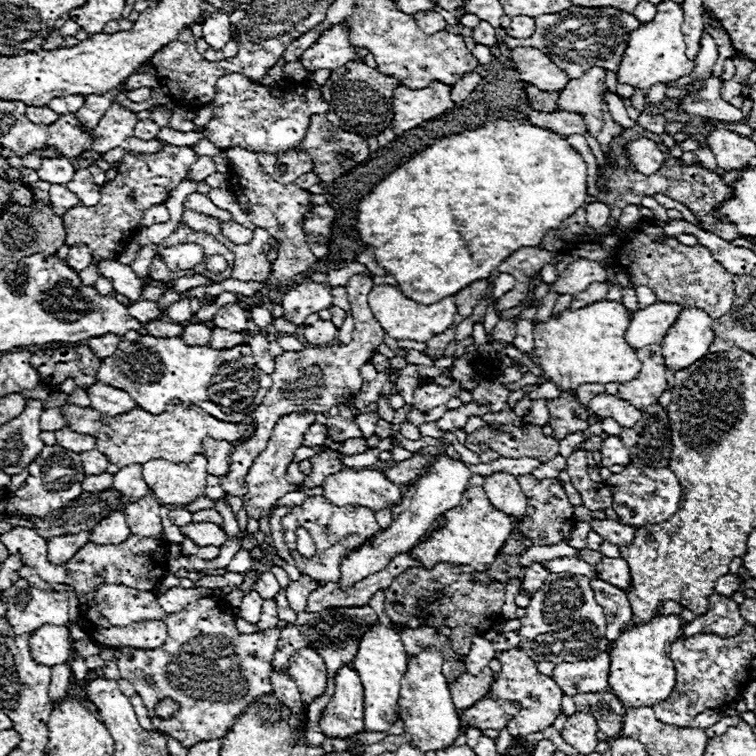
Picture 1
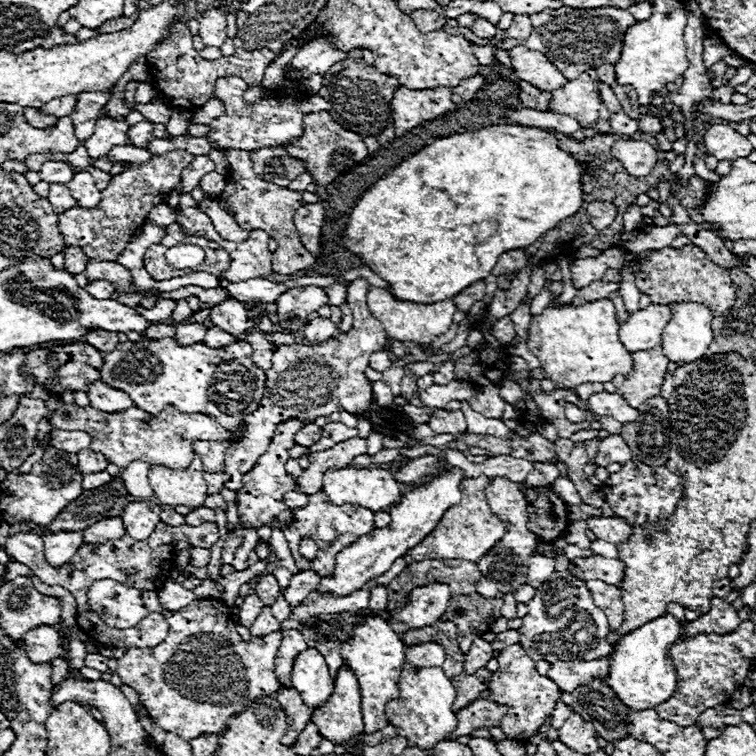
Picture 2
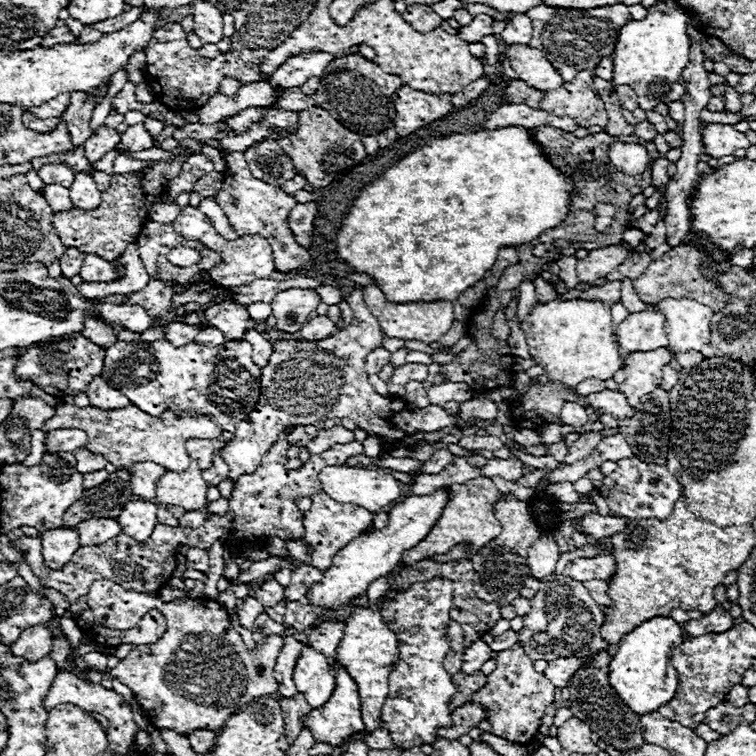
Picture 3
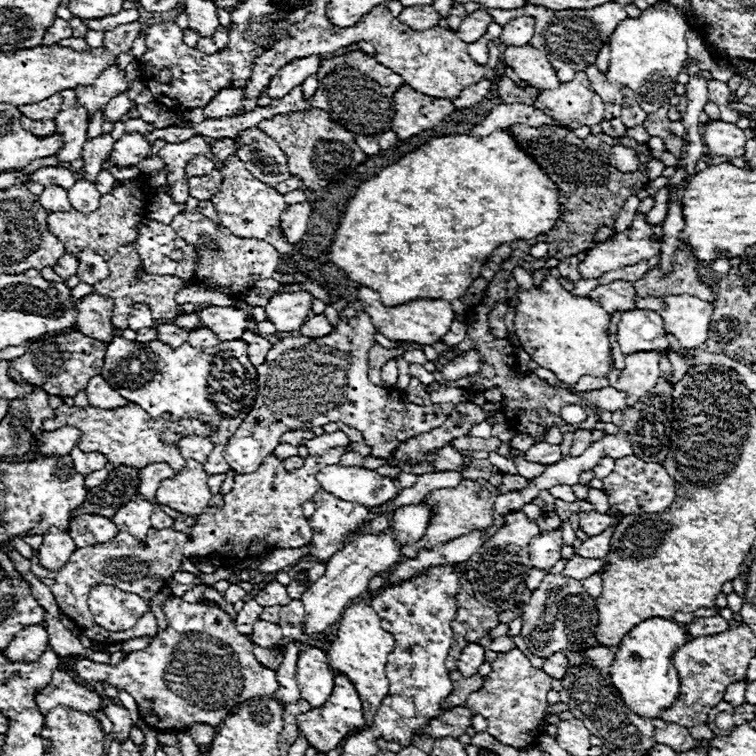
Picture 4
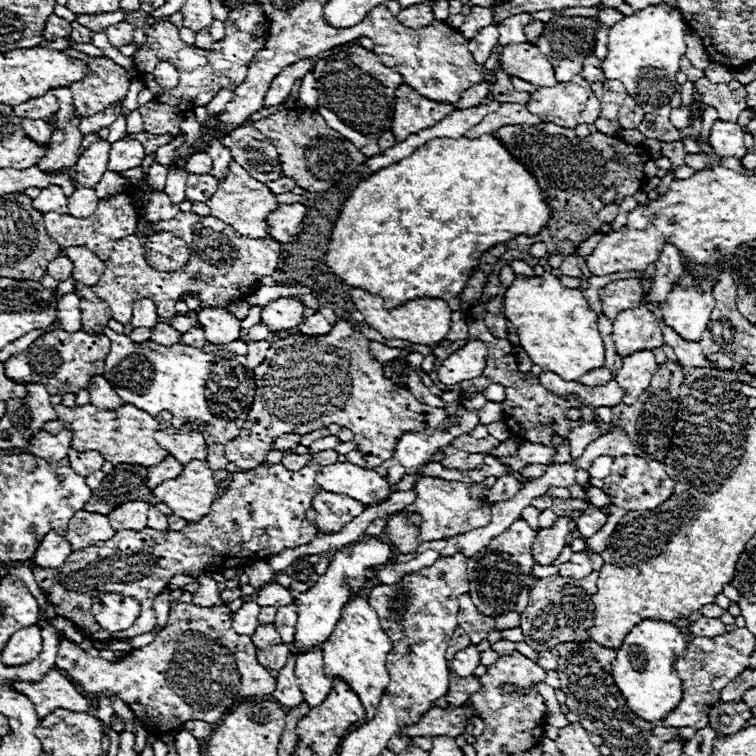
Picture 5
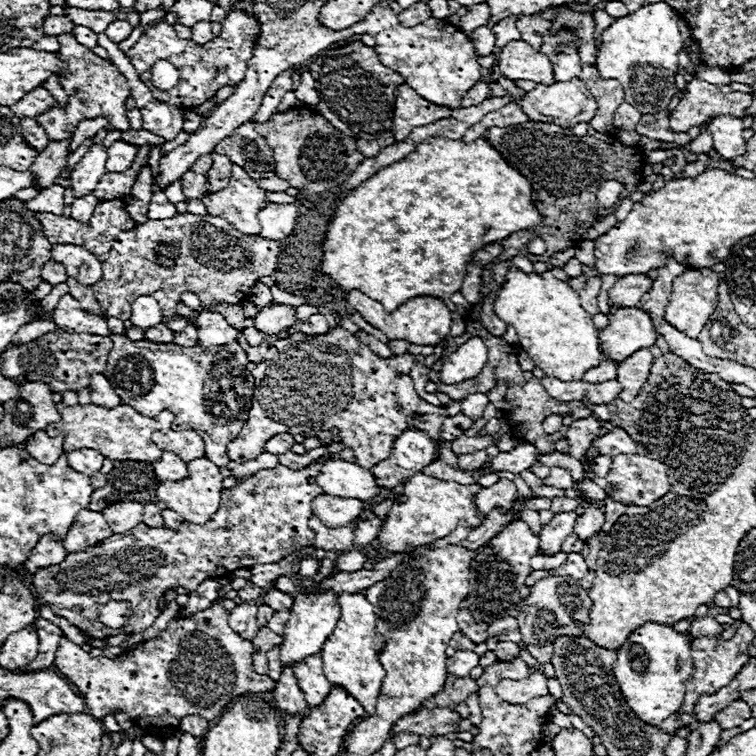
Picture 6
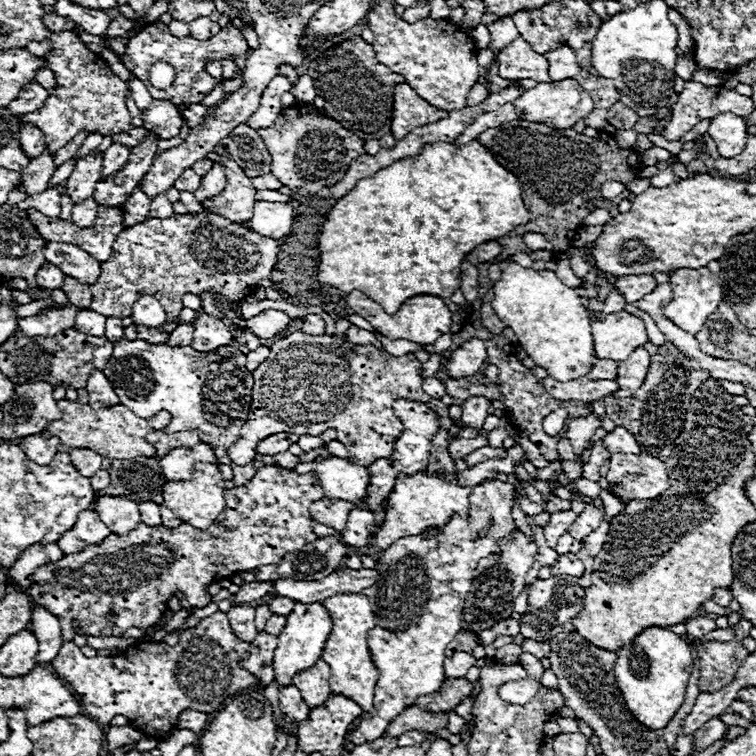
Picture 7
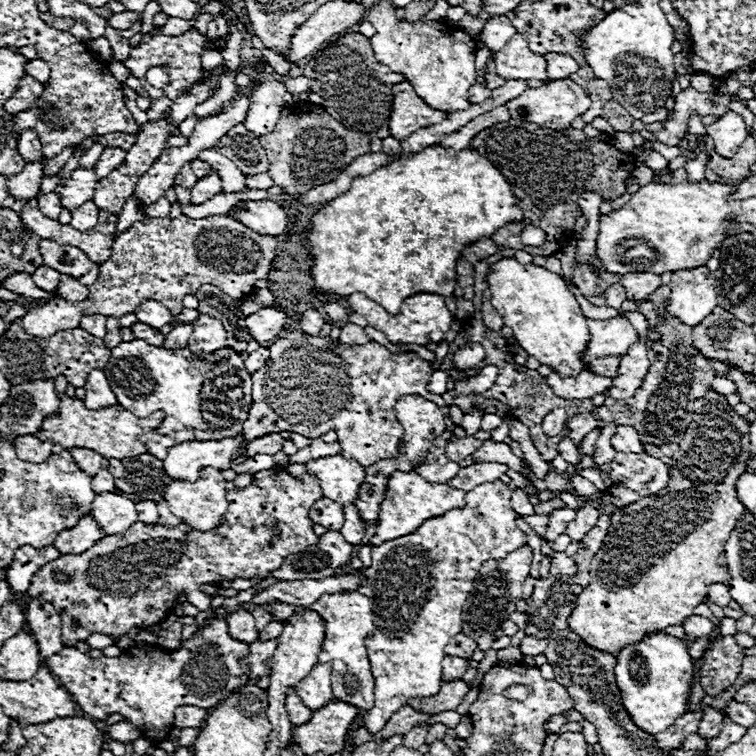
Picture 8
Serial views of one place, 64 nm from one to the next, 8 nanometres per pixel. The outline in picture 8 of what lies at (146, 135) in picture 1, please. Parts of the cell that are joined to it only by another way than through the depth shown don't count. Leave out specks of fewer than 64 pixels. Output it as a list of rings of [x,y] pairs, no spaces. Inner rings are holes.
[[[106,148],[102,154],[100,154],[100,158],[98,158],[98,162],[94,164],[94,174],[96,174],[96,178],[98,180],[102,180],[104,176],[108,176],[122,160],[124,160],[124,150],[120,150],[120,148]]]

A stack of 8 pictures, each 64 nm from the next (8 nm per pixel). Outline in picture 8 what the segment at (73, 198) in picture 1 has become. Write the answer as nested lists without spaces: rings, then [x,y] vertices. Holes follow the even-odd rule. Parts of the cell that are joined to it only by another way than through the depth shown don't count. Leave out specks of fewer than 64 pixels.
[[[50,192],[50,194],[44,194],[38,198],[38,208],[40,212],[44,212],[44,216],[48,216],[50,220],[56,220],[62,206],[60,206],[60,196],[56,192]]]

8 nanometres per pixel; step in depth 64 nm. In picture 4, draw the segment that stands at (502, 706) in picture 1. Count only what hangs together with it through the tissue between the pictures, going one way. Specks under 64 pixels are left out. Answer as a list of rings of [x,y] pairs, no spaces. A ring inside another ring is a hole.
[[[464,706],[460,708],[450,708],[450,710],[444,710],[440,712],[440,716],[432,718],[422,734],[424,736],[432,736],[432,738],[444,738],[444,736],[452,736],[452,738],[458,738],[462,734],[466,734],[466,728],[472,724],[472,712]]]

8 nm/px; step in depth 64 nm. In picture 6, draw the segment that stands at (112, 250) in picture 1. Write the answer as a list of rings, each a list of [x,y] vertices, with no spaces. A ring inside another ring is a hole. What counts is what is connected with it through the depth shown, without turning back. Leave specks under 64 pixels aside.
[[[112,200],[112,204],[98,204],[96,212],[92,216],[92,220],[88,224],[82,224],[74,220],[72,217],[56,216],[54,214],[44,214],[36,212],[36,218],[42,226],[44,236],[52,242],[52,244],[78,244],[88,248],[88,252],[92,252],[100,262],[108,260],[108,252],[112,250],[112,242],[116,240],[116,236],[124,230],[134,228],[136,222],[132,222],[132,218],[126,212],[126,204],[122,200]]]

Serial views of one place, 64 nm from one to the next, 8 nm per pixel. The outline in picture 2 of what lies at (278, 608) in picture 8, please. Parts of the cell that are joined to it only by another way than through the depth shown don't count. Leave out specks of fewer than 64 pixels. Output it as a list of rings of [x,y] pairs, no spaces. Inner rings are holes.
[[[264,574],[256,582],[254,592],[256,592],[256,596],[260,596],[260,600],[262,600],[264,606],[272,606],[276,602],[276,598],[282,594],[282,588],[278,586],[278,582],[276,582],[276,578],[272,574]]]

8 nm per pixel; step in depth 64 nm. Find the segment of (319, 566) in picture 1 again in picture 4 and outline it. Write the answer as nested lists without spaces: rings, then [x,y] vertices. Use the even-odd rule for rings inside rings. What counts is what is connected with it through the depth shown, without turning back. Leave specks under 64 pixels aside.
[[[320,490],[312,502],[316,504],[316,510],[310,518],[314,530],[310,544],[316,554],[310,556],[320,562],[328,562],[328,558],[348,542],[350,530],[368,518],[368,508],[338,500],[324,490]]]

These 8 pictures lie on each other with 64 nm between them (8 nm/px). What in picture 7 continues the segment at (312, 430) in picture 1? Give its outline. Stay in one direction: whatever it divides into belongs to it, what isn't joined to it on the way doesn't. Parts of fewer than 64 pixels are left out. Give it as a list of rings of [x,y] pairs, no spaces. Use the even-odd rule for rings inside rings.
[[[272,434],[264,440],[260,440],[260,444],[256,444],[256,452],[258,454],[268,454],[268,456],[274,456],[276,452],[286,452],[290,446],[290,440],[288,440],[288,434]]]

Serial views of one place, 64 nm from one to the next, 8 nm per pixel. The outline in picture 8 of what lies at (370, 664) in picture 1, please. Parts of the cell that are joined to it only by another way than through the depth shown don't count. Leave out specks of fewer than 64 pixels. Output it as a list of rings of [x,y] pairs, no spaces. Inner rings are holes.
[[[336,592],[336,594],[322,594],[308,608],[318,612],[324,622],[324,642],[318,654],[318,662],[332,666],[330,672],[332,672],[334,698],[348,702],[360,710],[370,710],[374,706],[374,676],[364,646],[364,638],[376,630],[372,622],[370,600],[358,592]]]

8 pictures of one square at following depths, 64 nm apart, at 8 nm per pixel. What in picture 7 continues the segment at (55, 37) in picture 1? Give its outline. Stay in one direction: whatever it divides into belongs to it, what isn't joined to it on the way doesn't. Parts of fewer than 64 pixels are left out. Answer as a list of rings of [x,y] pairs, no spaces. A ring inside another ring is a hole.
[[[46,14],[44,24],[52,32],[64,32],[64,30],[72,30],[76,26],[76,24],[72,24],[72,20],[64,20],[64,16],[56,16],[56,14]]]

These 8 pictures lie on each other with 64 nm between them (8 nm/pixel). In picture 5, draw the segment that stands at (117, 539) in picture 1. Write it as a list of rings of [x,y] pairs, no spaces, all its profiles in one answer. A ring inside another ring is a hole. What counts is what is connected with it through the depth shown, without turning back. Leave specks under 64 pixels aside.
[[[80,510],[76,512],[76,516],[72,516],[66,532],[66,540],[70,542],[72,550],[94,546],[98,542],[110,540],[112,536],[114,536],[114,530],[104,514],[92,514],[86,510]]]

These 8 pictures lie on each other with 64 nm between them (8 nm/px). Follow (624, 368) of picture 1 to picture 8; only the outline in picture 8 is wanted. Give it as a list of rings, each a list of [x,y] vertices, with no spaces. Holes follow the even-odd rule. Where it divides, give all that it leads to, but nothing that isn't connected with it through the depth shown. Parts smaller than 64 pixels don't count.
[[[502,258],[490,266],[486,282],[492,292],[492,306],[530,356],[540,364],[550,364],[562,376],[574,376],[586,366],[580,362],[580,352],[584,352],[590,338],[586,316],[554,272],[534,264],[520,264],[516,258]]]

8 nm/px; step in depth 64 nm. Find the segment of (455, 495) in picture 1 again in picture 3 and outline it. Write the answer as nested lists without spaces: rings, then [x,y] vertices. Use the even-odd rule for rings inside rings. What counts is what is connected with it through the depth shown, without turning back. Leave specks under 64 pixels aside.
[[[446,488],[436,490],[430,496],[410,496],[404,502],[396,504],[390,508],[390,524],[384,530],[374,530],[360,534],[354,538],[346,548],[338,550],[332,566],[324,572],[324,578],[308,590],[306,598],[312,608],[322,608],[322,610],[340,610],[342,606],[348,604],[348,600],[360,596],[366,592],[366,588],[376,580],[394,570],[396,564],[400,564],[402,552],[414,548],[432,528],[432,524],[440,518],[440,512],[448,500],[448,494],[444,492]]]

